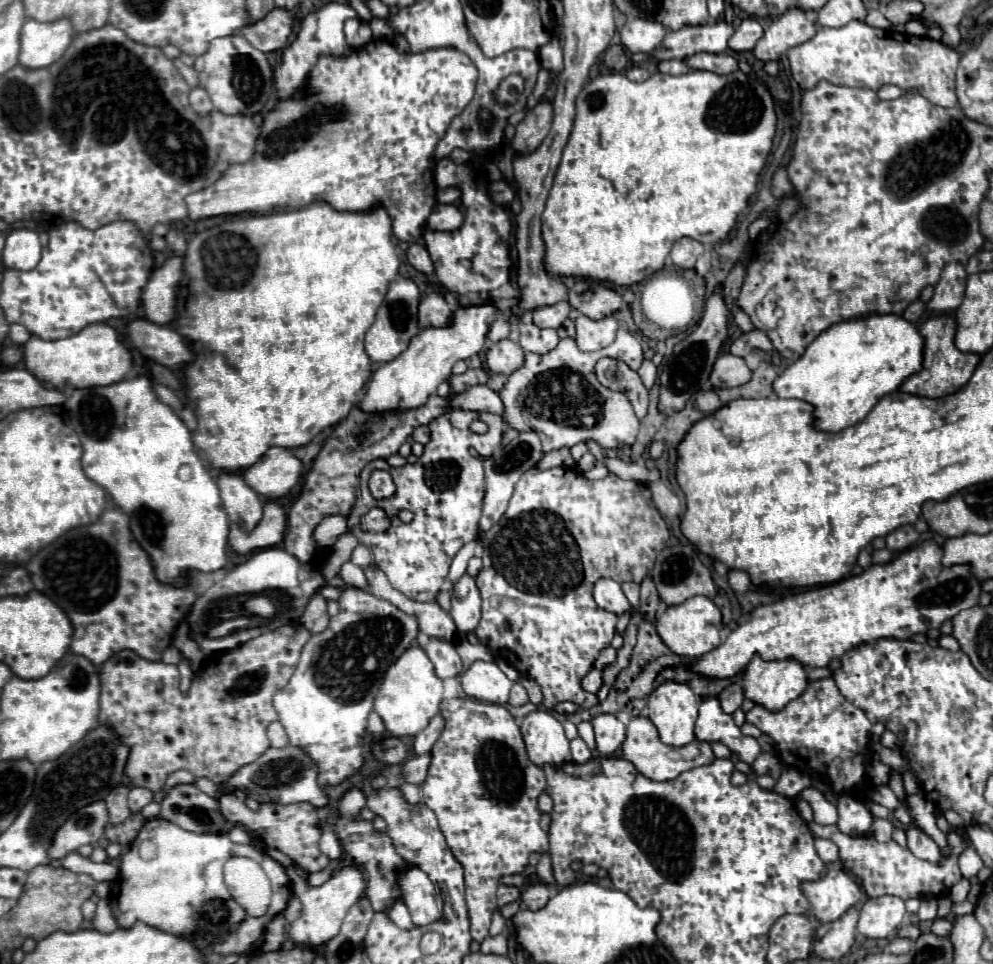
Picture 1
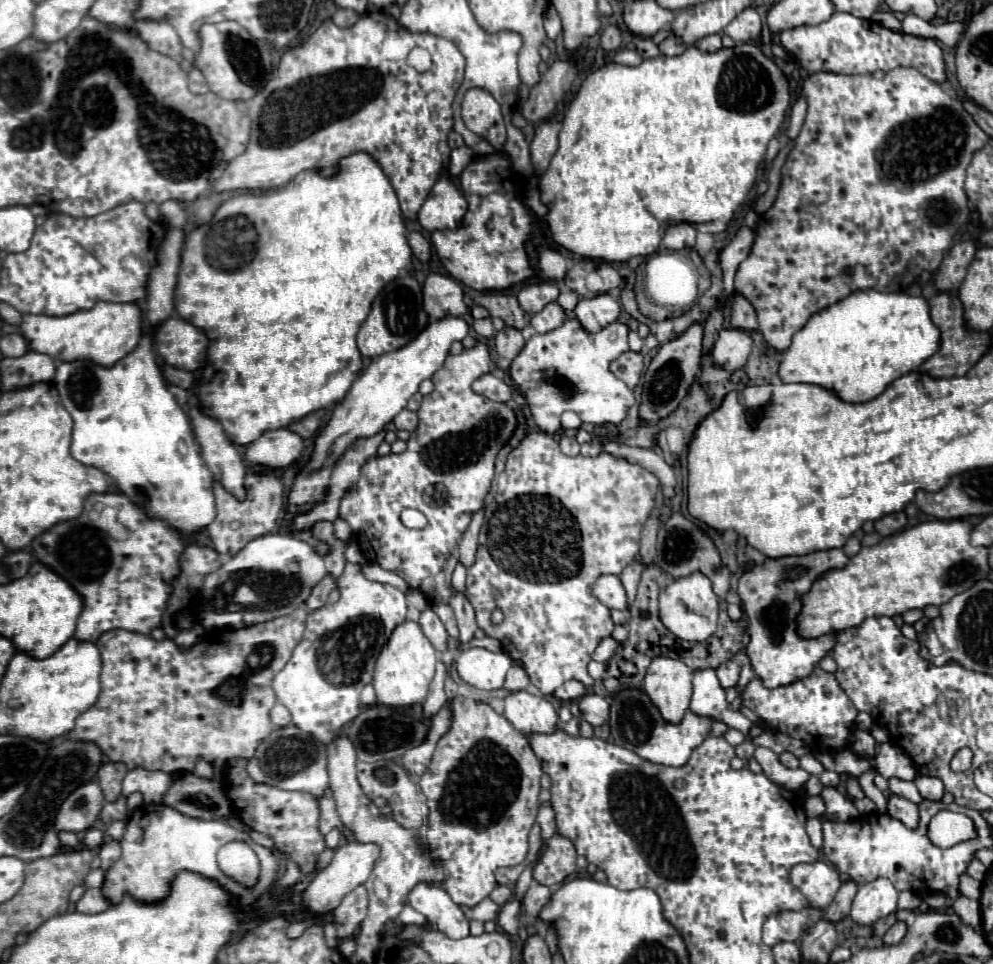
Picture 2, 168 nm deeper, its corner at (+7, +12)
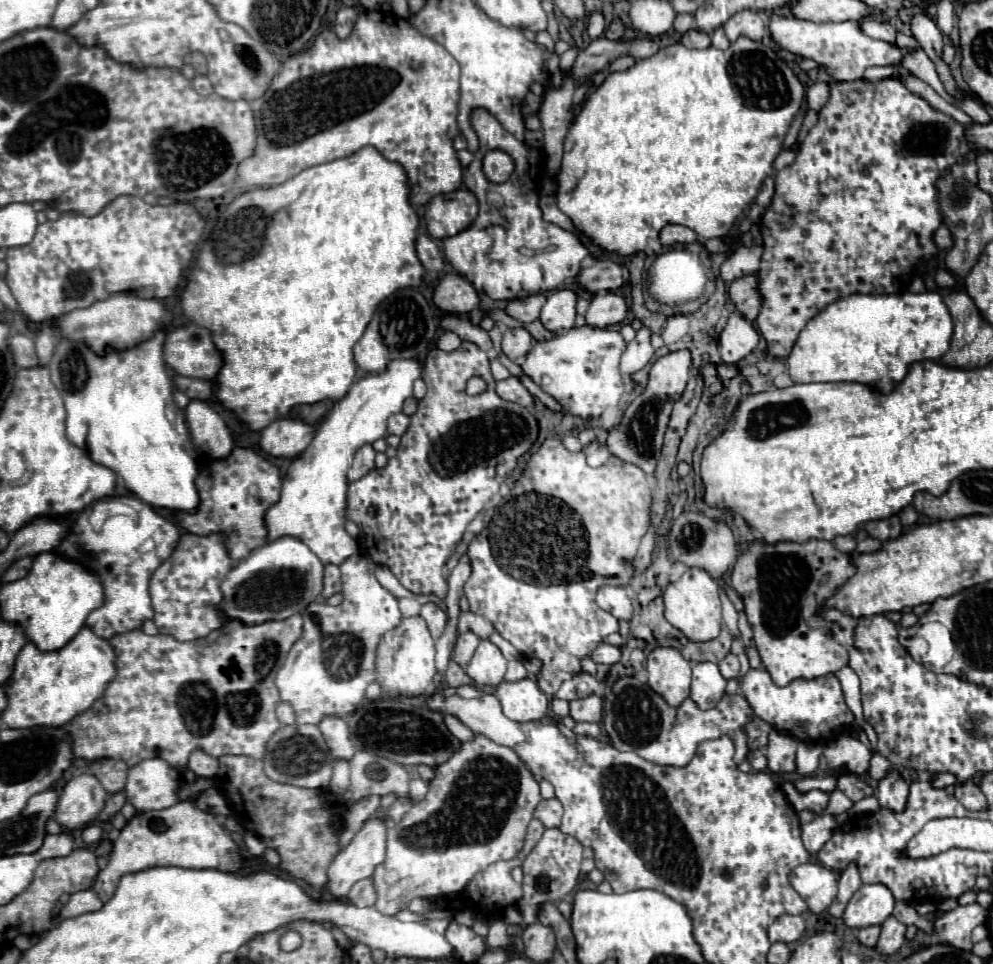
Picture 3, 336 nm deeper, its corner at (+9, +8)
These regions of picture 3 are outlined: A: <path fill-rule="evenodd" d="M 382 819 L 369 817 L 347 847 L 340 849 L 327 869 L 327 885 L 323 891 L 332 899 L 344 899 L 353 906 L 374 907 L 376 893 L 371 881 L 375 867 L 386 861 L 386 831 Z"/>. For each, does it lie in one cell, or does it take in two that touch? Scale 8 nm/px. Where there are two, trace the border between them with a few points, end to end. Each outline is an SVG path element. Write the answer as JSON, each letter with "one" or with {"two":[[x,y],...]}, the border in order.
{"A":{"two":[[370,877],[359,880],[346,894],[345,899]]}}

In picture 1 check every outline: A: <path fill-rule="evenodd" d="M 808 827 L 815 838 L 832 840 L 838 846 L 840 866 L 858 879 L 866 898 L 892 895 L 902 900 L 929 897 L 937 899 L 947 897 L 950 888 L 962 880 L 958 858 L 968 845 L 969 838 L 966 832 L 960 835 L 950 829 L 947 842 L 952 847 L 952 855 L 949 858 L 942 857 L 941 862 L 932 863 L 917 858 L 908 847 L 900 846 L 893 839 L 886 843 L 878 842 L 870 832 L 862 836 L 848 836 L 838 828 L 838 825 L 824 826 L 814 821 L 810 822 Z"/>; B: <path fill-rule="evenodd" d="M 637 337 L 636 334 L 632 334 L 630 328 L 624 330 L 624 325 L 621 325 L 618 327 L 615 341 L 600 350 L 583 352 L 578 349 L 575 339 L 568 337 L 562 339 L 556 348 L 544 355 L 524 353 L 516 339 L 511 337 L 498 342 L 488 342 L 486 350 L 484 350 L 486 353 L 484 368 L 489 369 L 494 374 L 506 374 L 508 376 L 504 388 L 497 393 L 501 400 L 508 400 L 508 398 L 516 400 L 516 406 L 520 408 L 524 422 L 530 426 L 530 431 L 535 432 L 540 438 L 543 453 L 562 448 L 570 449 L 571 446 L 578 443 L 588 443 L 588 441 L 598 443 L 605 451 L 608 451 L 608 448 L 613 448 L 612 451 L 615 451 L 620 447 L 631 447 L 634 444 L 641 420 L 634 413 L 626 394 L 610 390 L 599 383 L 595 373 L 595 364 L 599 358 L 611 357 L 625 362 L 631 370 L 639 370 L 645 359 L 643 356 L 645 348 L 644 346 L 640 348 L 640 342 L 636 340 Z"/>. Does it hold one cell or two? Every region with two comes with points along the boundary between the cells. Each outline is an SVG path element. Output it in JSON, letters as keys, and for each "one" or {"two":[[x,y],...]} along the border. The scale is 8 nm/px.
{"A":"one","B":{"two":[[525,353],[523,364],[508,376]]}}

